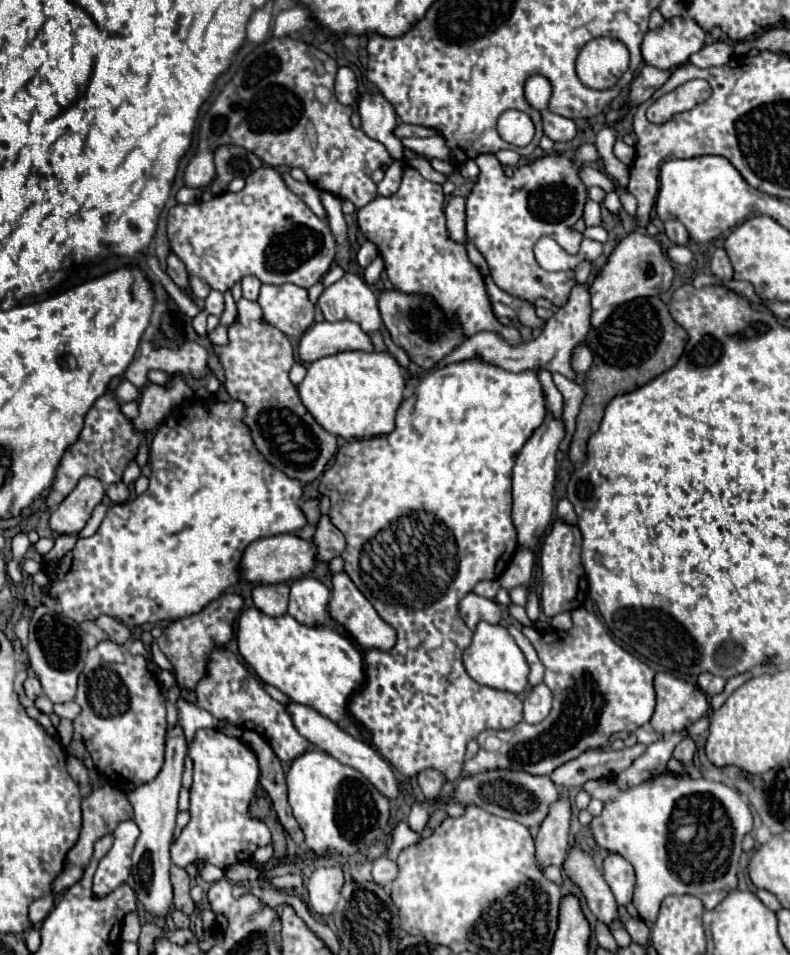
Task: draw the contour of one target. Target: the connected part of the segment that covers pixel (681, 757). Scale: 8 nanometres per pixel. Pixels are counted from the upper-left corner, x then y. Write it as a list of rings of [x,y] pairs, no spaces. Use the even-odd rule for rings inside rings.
[[[685,737],[673,751],[673,757],[681,763],[689,763],[693,759],[693,755],[695,755],[695,741],[691,737]]]

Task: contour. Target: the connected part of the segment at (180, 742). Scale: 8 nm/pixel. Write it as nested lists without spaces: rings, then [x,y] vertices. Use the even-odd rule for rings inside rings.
[[[177,723],[175,727],[167,729],[165,763],[163,763],[159,775],[153,781],[137,787],[135,791],[131,791],[127,795],[133,805],[133,813],[135,813],[133,819],[141,831],[141,835],[135,843],[135,849],[133,849],[133,871],[131,871],[133,883],[131,883],[131,887],[137,895],[137,899],[141,901],[141,905],[157,917],[165,917],[173,903],[173,889],[169,883],[169,867],[171,867],[169,847],[171,847],[171,837],[173,837],[173,829],[175,829],[177,799],[179,799],[179,791],[181,791],[185,757],[187,757],[187,741],[185,741],[183,729]]]

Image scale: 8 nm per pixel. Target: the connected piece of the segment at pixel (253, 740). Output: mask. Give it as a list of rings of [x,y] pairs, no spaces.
[[[243,731],[241,741],[253,749],[259,761],[259,783],[267,791],[267,795],[273,801],[273,809],[277,811],[277,817],[281,825],[289,831],[291,839],[297,843],[303,843],[301,827],[293,819],[291,807],[287,803],[287,785],[285,785],[285,773],[281,767],[281,761],[275,757],[271,747],[255,733],[255,731]]]

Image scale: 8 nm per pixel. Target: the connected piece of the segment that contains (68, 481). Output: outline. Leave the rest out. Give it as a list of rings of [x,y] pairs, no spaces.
[[[107,391],[103,397],[99,397],[93,403],[89,413],[85,415],[85,427],[79,433],[79,439],[63,453],[59,469],[57,469],[55,483],[49,489],[45,505],[49,509],[57,507],[57,503],[61,503],[61,499],[65,499],[65,495],[69,495],[69,491],[73,491],[73,487],[77,485],[77,481],[83,475],[93,475],[93,477],[101,479],[101,483],[105,483],[105,485],[121,481],[123,469],[127,467],[127,463],[131,459],[135,459],[137,449],[139,449],[143,439],[145,437],[141,433],[137,433],[133,429],[131,421],[121,413],[119,403],[115,399],[115,393]]]

